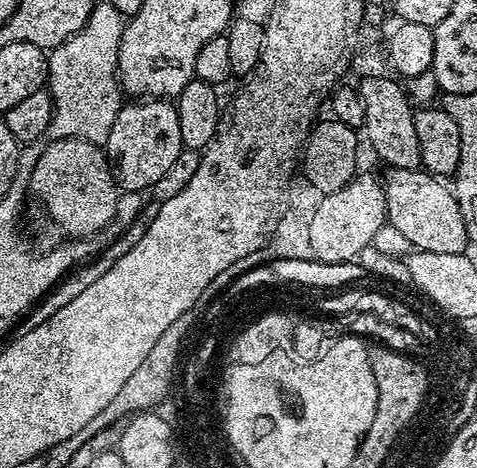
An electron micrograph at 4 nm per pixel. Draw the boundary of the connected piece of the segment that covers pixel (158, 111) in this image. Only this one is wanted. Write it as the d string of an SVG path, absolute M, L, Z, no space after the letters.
M138 99L133 103L123 104L122 109L116 115L116 123L112 123L112 131L108 131L104 152L110 163L110 171L114 175L114 180L123 190L131 189L134 192L131 194L138 195L141 189L150 191L156 181L167 174L177 157L181 155L183 148L177 108L166 99Z

